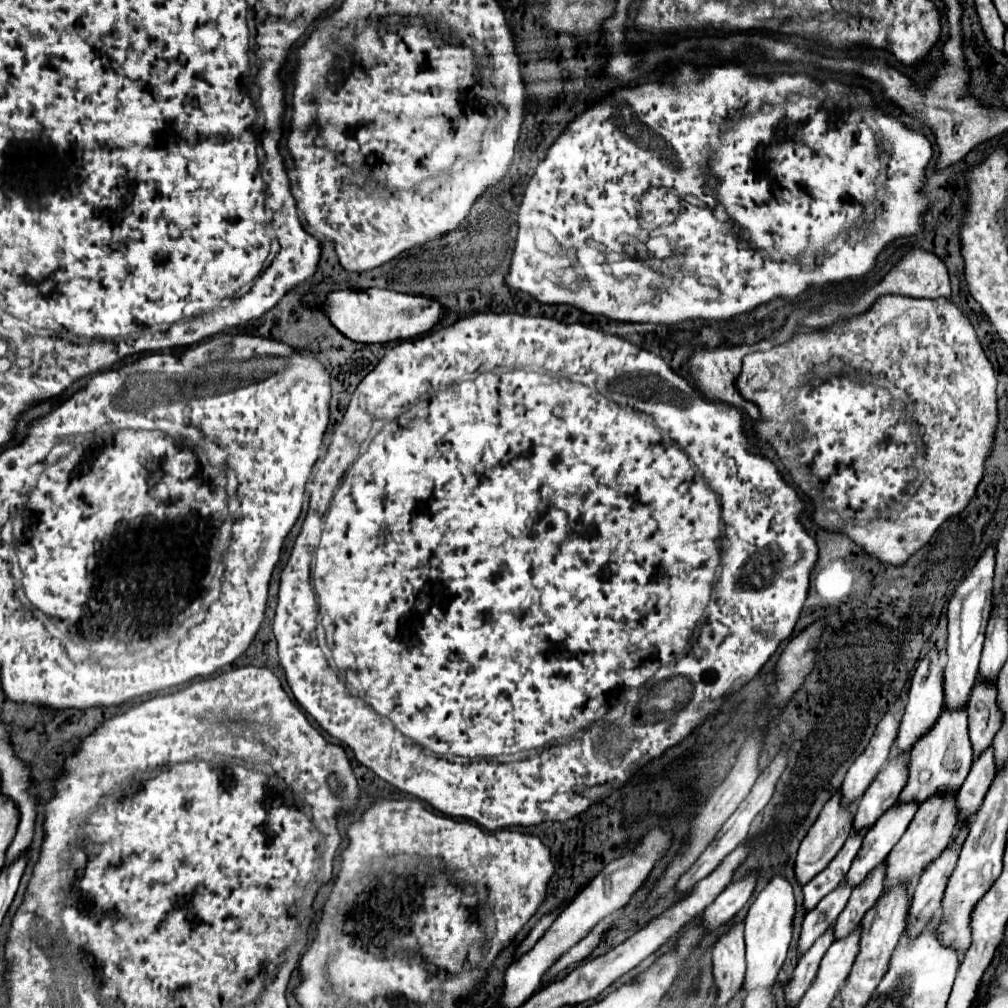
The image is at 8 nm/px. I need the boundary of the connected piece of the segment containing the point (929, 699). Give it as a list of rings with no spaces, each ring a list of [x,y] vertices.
[[[934,648],[918,662],[916,672],[912,676],[910,690],[908,690],[908,704],[906,704],[898,740],[896,740],[898,748],[912,748],[914,740],[918,740],[918,736],[922,736],[922,732],[926,732],[926,728],[930,728],[930,724],[934,724],[934,720],[938,718],[938,712],[942,710],[942,704],[944,704],[944,676],[942,674],[944,674],[944,668],[940,662],[940,652]]]

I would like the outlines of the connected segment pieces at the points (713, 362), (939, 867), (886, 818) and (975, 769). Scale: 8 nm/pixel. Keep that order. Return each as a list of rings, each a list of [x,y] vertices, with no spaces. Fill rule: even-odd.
[[[738,346],[738,348],[716,348],[716,350],[710,350],[710,352],[696,352],[694,358],[688,362],[690,366],[690,372],[692,376],[696,378],[696,384],[698,388],[710,398],[710,400],[722,400],[722,402],[728,402],[740,410],[744,410],[750,418],[754,418],[756,422],[762,420],[762,414],[758,410],[758,406],[754,402],[748,402],[742,398],[742,394],[738,392],[736,388],[736,378],[740,376],[740,368],[742,368],[742,358],[750,354],[746,352],[746,346]]]
[[[970,824],[960,828],[958,834],[950,838],[942,854],[924,868],[914,888],[914,902],[910,904],[910,924],[926,924],[926,920],[930,920],[930,916],[942,906],[948,878],[952,876],[956,868],[958,854],[968,836],[968,830],[970,830]]]
[[[896,802],[876,820],[876,824],[868,830],[864,844],[856,854],[852,868],[846,876],[846,882],[850,886],[856,886],[862,876],[866,876],[866,872],[876,868],[890,854],[894,844],[900,840],[900,836],[912,822],[916,810],[916,802]]]
[[[988,746],[980,756],[974,758],[972,768],[958,790],[958,800],[962,800],[962,812],[958,814],[958,824],[962,820],[974,820],[978,812],[978,804],[982,804],[982,796],[986,796],[986,788],[990,788],[996,776],[996,762],[994,762],[994,748]]]

